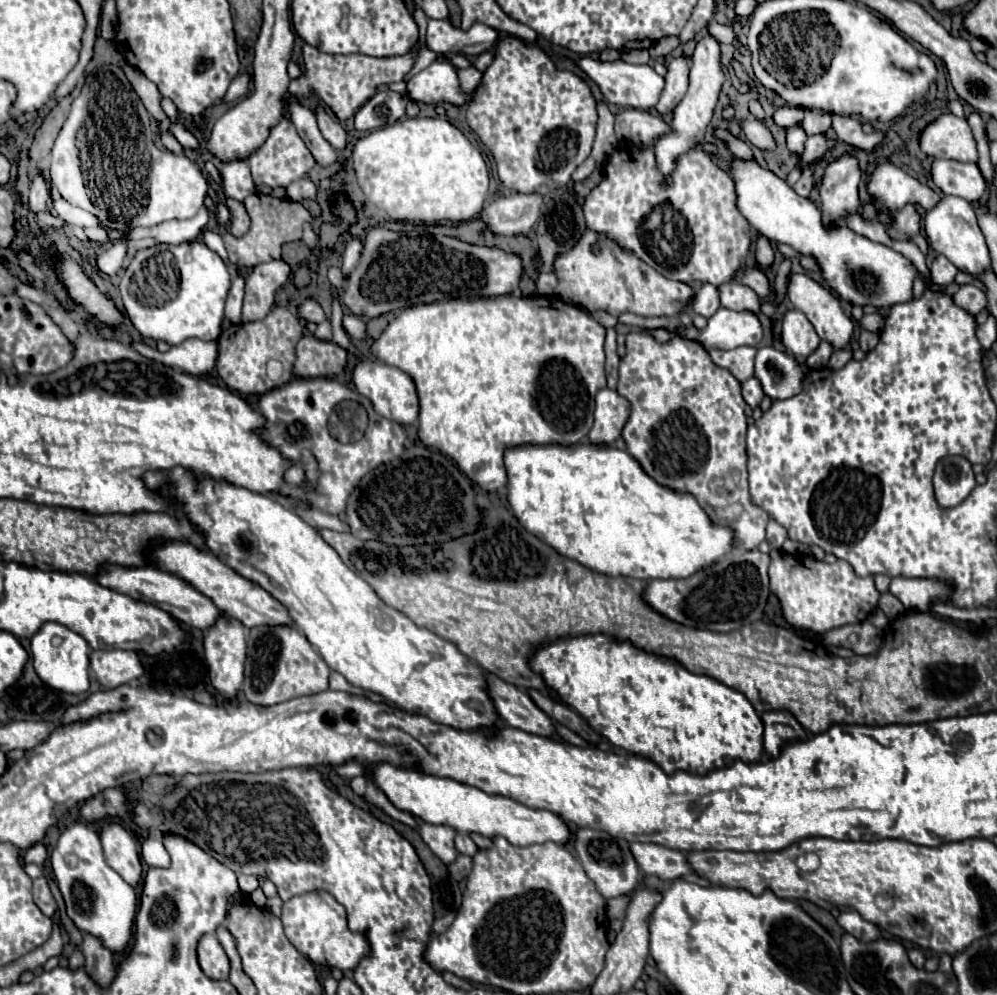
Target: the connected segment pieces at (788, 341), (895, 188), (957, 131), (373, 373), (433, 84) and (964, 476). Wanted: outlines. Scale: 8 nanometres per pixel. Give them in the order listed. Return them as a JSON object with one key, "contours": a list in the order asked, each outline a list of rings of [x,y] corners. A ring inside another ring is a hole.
{"contours":[[[[792,309],[782,319],[782,343],[788,353],[804,361],[820,345],[820,337],[814,331],[812,323],[798,309]]],[[[882,163],[876,167],[870,183],[866,185],[870,195],[880,197],[890,209],[902,207],[906,203],[920,205],[920,209],[928,211],[940,203],[940,193],[934,189],[920,185],[916,179],[906,175],[902,169]]],[[[942,115],[928,125],[920,137],[920,149],[934,159],[954,159],[960,163],[976,163],[978,147],[966,119]]],[[[368,359],[368,361],[362,361],[356,365],[352,379],[354,379],[358,393],[362,393],[364,397],[368,397],[372,401],[378,415],[382,415],[386,419],[390,419],[390,415],[392,415],[392,419],[402,425],[412,425],[414,421],[418,421],[420,399],[416,393],[416,385],[414,385],[414,379],[408,373],[404,373],[402,369]]],[[[438,61],[418,75],[412,75],[406,91],[412,101],[426,105],[450,103],[452,107],[462,107],[472,99],[472,93],[462,91],[454,65]]],[[[944,457],[936,465],[934,493],[940,507],[960,505],[976,487],[972,463],[964,457]]]]}

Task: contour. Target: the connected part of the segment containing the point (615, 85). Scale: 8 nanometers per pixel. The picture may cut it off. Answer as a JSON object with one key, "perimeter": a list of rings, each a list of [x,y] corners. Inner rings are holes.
{"perimeter":[[[590,57],[580,59],[578,65],[582,67],[582,71],[592,81],[596,81],[604,99],[608,103],[614,103],[614,105],[620,105],[620,107],[650,109],[658,103],[658,99],[662,95],[662,89],[664,89],[664,77],[660,77],[650,65],[630,65],[630,63],[624,63],[622,59],[612,61],[612,63],[602,63],[602,61],[590,59]]]}

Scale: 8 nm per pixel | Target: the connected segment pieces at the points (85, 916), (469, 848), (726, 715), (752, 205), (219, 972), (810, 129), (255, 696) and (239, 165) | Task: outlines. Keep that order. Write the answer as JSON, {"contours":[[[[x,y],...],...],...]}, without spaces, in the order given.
{"contours":[[[[74,821],[66,825],[64,833],[58,839],[58,845],[54,847],[50,855],[54,879],[60,887],[60,893],[66,903],[66,913],[72,919],[72,923],[82,931],[88,933],[100,943],[110,949],[112,953],[124,953],[128,951],[134,919],[136,919],[136,893],[134,889],[106,863],[100,837],[94,827]]],[[[458,833],[456,839],[454,839],[454,845],[456,845],[458,853],[464,853],[464,855],[476,855],[476,853],[478,853],[476,843],[474,843],[472,837],[466,835],[466,833]]],[[[584,635],[584,637],[566,637],[566,639],[558,639],[546,647],[542,647],[530,661],[530,667],[540,673],[546,681],[546,685],[550,689],[554,689],[558,693],[558,697],[566,703],[566,705],[572,705],[572,709],[576,709],[592,729],[600,729],[602,735],[626,749],[628,753],[632,755],[640,755],[640,757],[646,757],[650,761],[654,761],[656,765],[662,765],[662,769],[666,773],[678,773],[678,771],[684,771],[684,773],[694,773],[694,775],[702,775],[702,773],[708,773],[708,771],[714,771],[714,769],[720,769],[720,767],[726,767],[728,765],[728,753],[740,753],[738,759],[742,761],[750,761],[750,763],[758,763],[762,761],[762,753],[764,753],[764,741],[762,741],[762,735],[764,735],[764,725],[762,725],[762,719],[758,717],[758,713],[754,711],[754,707],[750,705],[750,701],[736,689],[732,687],[726,687],[706,675],[694,675],[690,671],[686,671],[680,663],[672,661],[672,659],[666,659],[666,657],[658,657],[658,655],[650,655],[650,653],[644,653],[636,647],[632,647],[628,641],[624,643],[618,643],[618,641],[612,641],[610,637],[606,635]]],[[[732,159],[732,179],[736,183],[738,209],[748,219],[748,223],[758,233],[768,237],[770,241],[786,243],[792,249],[796,249],[800,255],[812,257],[816,261],[816,267],[820,271],[820,277],[822,277],[824,285],[830,287],[842,301],[846,301],[850,305],[858,305],[858,307],[870,305],[878,311],[886,311],[886,309],[892,309],[898,303],[910,303],[914,299],[912,287],[914,287],[914,281],[916,281],[918,273],[916,273],[914,263],[910,259],[906,259],[902,253],[898,253],[892,247],[886,247],[882,243],[870,241],[868,237],[854,233],[846,225],[826,225],[822,221],[822,209],[812,199],[796,195],[794,189],[790,189],[786,185],[786,181],[776,177],[772,171],[762,169],[756,161]]],[[[204,935],[198,943],[198,961],[208,979],[228,979],[230,961],[214,935]]],[[[806,109],[806,111],[804,111],[802,127],[804,127],[806,135],[818,135],[818,133],[824,133],[824,131],[832,129],[832,113]]],[[[254,627],[248,631],[246,673],[242,693],[244,697],[262,707],[278,705],[296,697],[316,695],[328,691],[330,667],[312,649],[306,637],[294,627]]],[[[232,161],[222,163],[222,185],[230,199],[244,201],[248,195],[254,193],[254,181],[250,175],[250,167],[246,161]]]]}

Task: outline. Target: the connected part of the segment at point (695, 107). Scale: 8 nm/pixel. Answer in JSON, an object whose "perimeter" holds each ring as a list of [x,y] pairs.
{"perimeter":[[[710,33],[704,35],[696,43],[696,49],[694,49],[694,55],[692,55],[692,71],[690,71],[690,85],[688,85],[686,97],[678,103],[678,107],[672,113],[670,123],[672,123],[674,131],[670,135],[660,135],[656,145],[654,145],[656,147],[656,157],[658,157],[658,167],[660,167],[662,175],[666,175],[666,177],[674,169],[674,159],[680,153],[696,149],[700,145],[700,141],[704,139],[706,127],[708,127],[708,123],[712,119],[712,113],[714,113],[714,107],[718,103],[720,89],[722,89],[722,85],[726,81],[720,57],[722,57],[720,55],[720,41],[716,37],[712,37]]]}

